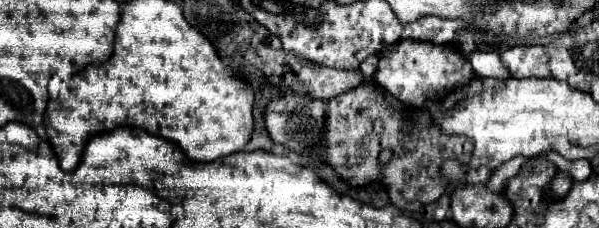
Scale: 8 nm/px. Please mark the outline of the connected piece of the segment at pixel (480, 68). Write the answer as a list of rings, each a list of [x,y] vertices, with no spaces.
[[[473,52],[469,58],[471,66],[475,68],[475,72],[479,76],[487,76],[487,78],[499,78],[499,80],[507,80],[511,78],[511,72],[501,64],[499,52]]]

